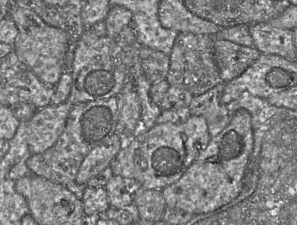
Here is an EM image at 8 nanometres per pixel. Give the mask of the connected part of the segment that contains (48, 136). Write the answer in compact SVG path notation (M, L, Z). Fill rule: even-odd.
M66 101L36 110L28 120L27 142L32 155L43 153L55 144L65 128L72 106Z

